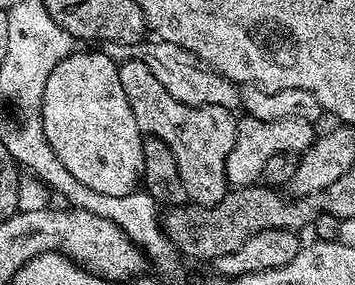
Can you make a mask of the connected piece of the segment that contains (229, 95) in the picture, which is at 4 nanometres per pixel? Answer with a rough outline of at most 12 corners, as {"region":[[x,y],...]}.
{"region":[[107,42],[118,64],[147,64],[155,80],[188,106],[236,111],[238,83],[179,44]]}

